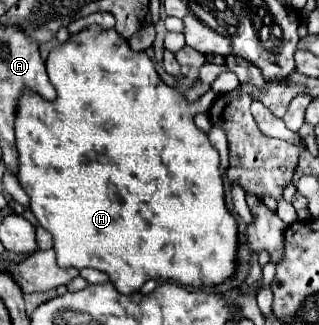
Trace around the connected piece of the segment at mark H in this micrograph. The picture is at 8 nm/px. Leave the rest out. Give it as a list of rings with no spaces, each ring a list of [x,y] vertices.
[[[92,25],[68,37],[68,41],[56,45],[46,61],[48,77],[56,87],[56,99],[48,101],[40,93],[22,91],[22,97],[16,107],[16,149],[18,149],[18,181],[22,189],[30,197],[30,209],[36,215],[38,223],[50,231],[54,239],[56,261],[60,267],[92,267],[108,273],[110,281],[116,285],[120,293],[138,291],[148,279],[172,279],[180,285],[216,285],[234,275],[234,259],[236,259],[236,219],[228,213],[224,205],[224,189],[222,177],[218,171],[218,151],[210,145],[208,135],[194,125],[194,115],[210,109],[216,99],[214,91],[206,91],[196,103],[190,103],[184,95],[180,95],[174,87],[168,87],[154,69],[152,59],[146,51],[134,51],[128,41],[114,29],[104,29],[100,25]]]

